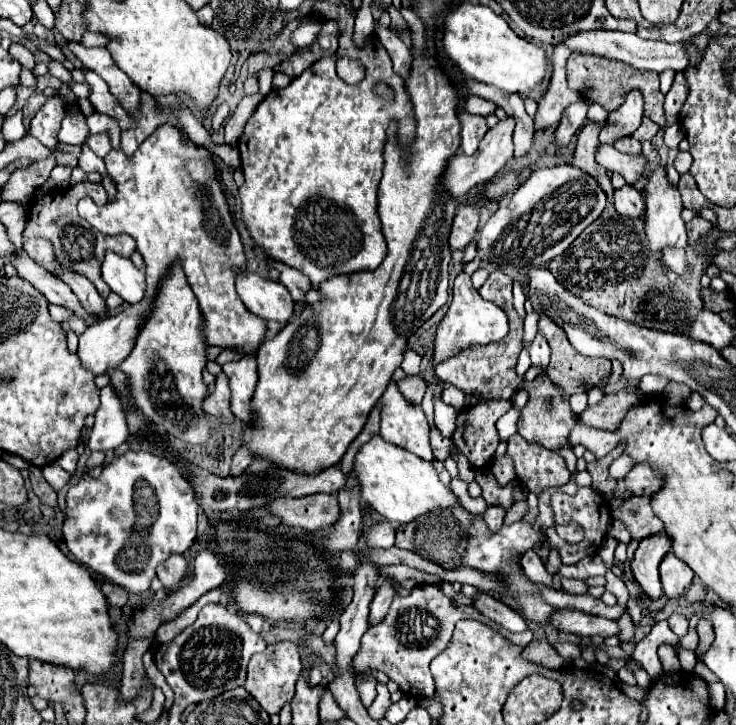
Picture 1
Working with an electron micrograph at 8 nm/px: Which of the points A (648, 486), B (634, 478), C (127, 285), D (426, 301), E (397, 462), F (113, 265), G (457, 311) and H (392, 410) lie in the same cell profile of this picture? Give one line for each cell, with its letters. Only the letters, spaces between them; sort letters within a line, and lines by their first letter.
A B
C F
D
E
G
H

